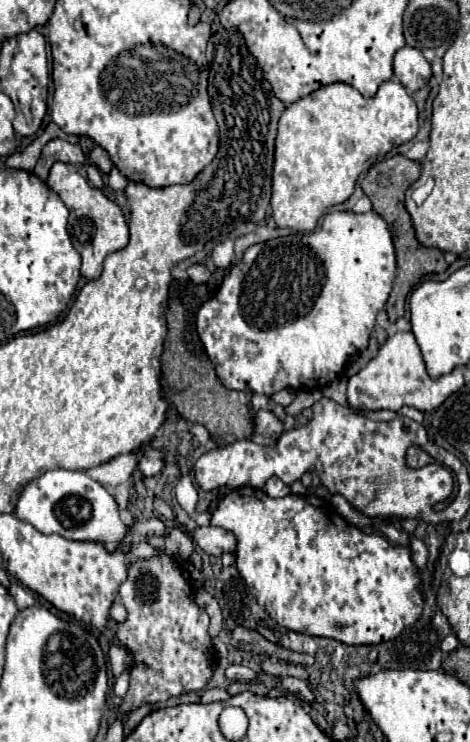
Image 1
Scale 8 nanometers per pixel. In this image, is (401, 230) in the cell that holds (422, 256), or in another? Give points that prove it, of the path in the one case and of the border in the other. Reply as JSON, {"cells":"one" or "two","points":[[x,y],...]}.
{"cells":"one","points":[[412,246]]}

